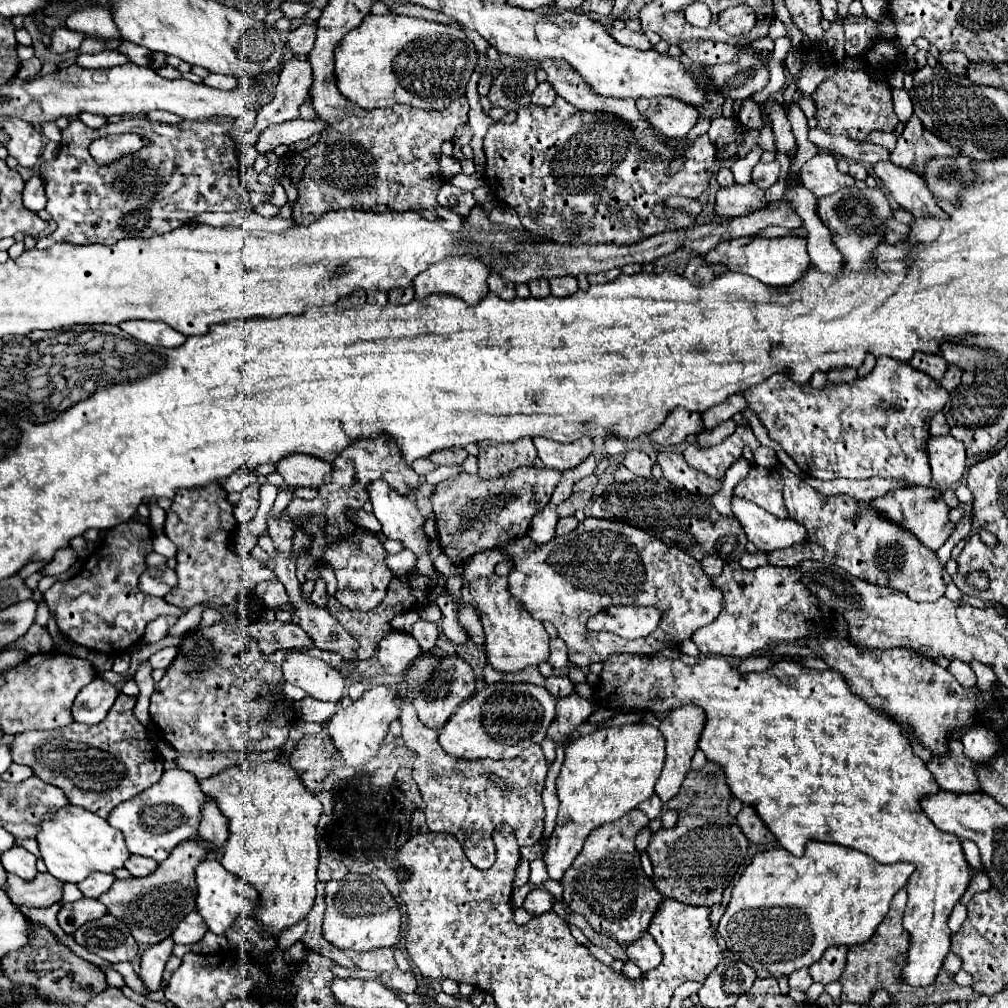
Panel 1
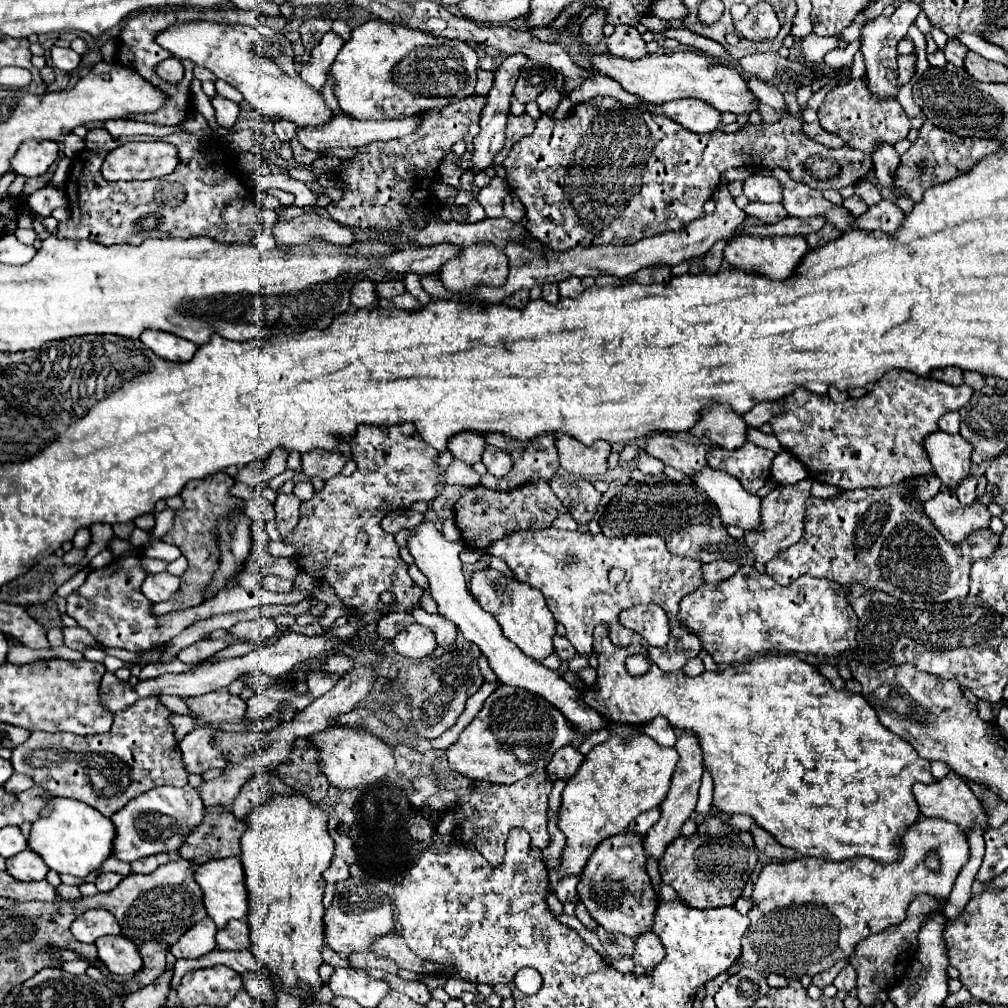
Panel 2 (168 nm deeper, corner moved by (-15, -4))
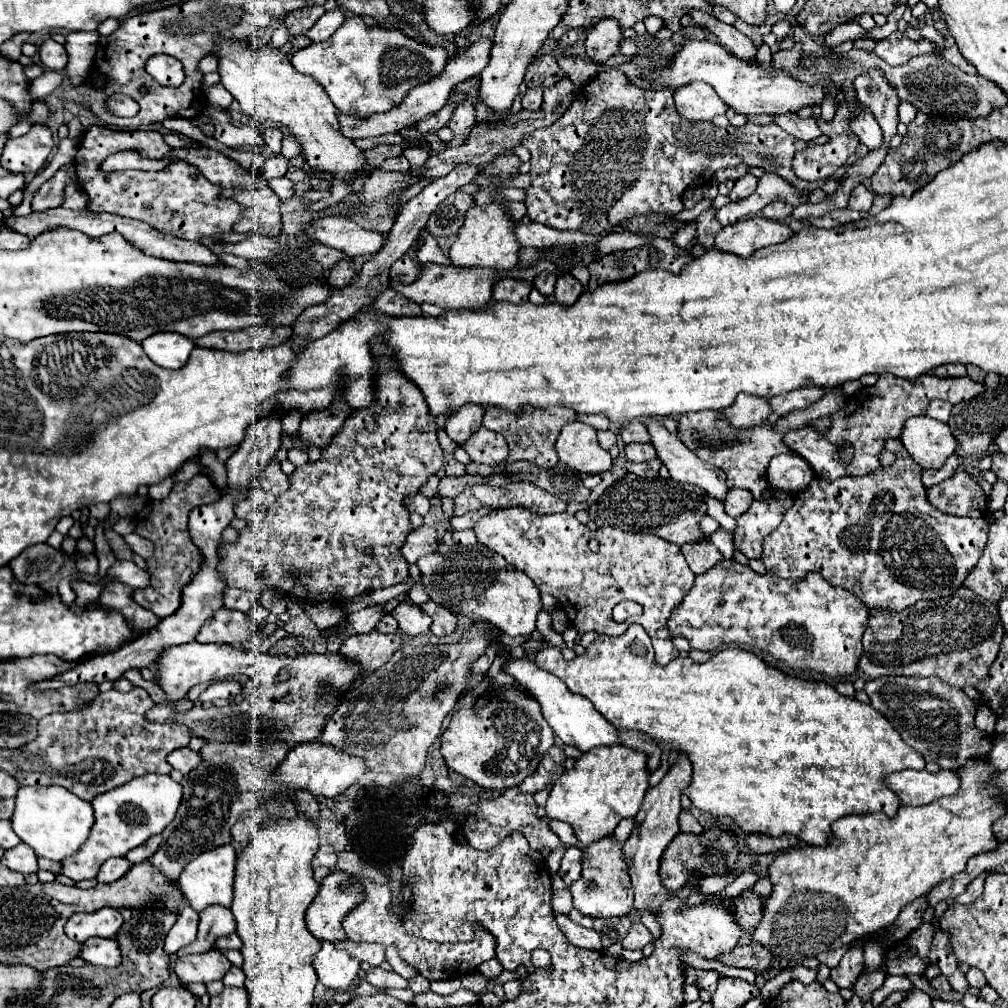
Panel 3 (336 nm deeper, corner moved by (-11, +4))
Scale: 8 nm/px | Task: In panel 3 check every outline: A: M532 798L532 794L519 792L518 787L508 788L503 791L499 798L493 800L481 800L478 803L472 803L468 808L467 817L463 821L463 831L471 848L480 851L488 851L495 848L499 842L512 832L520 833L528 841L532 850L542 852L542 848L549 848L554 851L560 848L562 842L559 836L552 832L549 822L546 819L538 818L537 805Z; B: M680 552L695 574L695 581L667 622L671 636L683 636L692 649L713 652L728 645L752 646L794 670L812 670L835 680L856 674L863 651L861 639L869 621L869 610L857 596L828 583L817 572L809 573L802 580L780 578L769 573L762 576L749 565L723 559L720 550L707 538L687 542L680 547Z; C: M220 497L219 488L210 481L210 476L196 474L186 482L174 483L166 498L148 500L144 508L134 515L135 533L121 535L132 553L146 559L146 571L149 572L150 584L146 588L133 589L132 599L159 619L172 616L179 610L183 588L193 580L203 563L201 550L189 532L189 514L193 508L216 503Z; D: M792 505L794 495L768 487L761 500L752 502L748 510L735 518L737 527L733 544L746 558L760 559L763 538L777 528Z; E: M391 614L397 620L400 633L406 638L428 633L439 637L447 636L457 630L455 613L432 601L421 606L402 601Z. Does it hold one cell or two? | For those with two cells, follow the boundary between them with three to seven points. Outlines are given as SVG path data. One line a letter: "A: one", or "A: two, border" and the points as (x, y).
A: one
B: two, border (722, 559), (702, 573), (695, 575)
C: two, border (134, 533), (145, 537), (153, 546), (153, 553), (146, 559)
D: one
E: two, border (421, 606), (421, 609), (431, 619), (430, 632)

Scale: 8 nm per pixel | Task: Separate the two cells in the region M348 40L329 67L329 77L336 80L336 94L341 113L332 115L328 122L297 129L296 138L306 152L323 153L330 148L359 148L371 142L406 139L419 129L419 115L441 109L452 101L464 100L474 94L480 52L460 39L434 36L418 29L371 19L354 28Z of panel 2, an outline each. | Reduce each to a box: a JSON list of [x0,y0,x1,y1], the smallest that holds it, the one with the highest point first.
[[329,19,480,120],[296,113,419,153]]

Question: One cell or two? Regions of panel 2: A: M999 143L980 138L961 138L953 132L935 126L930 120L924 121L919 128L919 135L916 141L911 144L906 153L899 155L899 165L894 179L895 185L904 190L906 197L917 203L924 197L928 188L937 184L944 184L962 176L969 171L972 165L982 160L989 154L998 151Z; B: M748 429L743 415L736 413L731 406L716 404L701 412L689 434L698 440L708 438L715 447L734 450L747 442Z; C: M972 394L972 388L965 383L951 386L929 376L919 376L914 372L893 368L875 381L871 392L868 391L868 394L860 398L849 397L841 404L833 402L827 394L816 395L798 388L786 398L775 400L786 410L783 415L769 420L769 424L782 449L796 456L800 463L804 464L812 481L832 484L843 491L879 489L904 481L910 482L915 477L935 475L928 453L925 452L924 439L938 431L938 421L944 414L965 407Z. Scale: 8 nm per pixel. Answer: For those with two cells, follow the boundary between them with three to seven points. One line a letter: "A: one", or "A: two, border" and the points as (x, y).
A: one
B: one
C: one

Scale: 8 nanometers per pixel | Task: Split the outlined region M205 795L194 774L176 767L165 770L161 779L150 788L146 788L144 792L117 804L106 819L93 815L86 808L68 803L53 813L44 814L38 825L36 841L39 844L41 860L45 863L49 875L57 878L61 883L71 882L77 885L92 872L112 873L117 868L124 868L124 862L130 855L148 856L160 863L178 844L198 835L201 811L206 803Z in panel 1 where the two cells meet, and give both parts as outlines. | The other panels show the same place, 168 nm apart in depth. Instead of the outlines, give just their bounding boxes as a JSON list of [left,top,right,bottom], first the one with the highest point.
[[106,767,205,863],[36,803,130,885]]

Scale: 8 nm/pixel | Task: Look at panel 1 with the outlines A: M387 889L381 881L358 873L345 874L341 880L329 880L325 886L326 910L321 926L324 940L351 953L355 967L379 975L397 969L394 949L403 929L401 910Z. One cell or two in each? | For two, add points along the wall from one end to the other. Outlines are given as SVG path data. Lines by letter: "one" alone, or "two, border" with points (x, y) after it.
A: two, border (393, 949), (388, 946), (381, 946), (367, 951), (350, 952)

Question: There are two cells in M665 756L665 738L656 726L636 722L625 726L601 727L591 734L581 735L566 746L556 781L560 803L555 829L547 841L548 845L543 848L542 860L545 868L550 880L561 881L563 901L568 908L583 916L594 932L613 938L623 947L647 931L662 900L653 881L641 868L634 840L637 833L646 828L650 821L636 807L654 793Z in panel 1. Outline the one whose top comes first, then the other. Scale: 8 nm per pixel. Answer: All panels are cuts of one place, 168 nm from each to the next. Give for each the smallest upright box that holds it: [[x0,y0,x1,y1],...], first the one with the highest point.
[[542,722,665,880],[560,809,662,947]]

